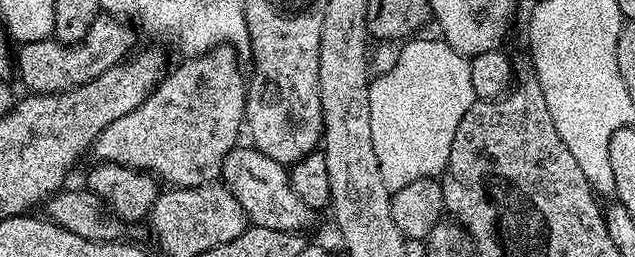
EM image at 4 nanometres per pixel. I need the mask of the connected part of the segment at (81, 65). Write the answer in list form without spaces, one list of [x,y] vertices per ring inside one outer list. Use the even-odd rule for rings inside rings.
[[[115,17],[96,18],[94,24],[90,24],[90,32],[86,32],[82,41],[75,42],[73,46],[68,46],[65,42],[57,42],[52,38],[23,43],[19,47],[18,78],[20,74],[25,91],[34,94],[61,94],[63,90],[72,90],[76,86],[102,76],[102,72],[114,68],[129,57],[133,49],[131,48],[132,30],[112,18]]]

